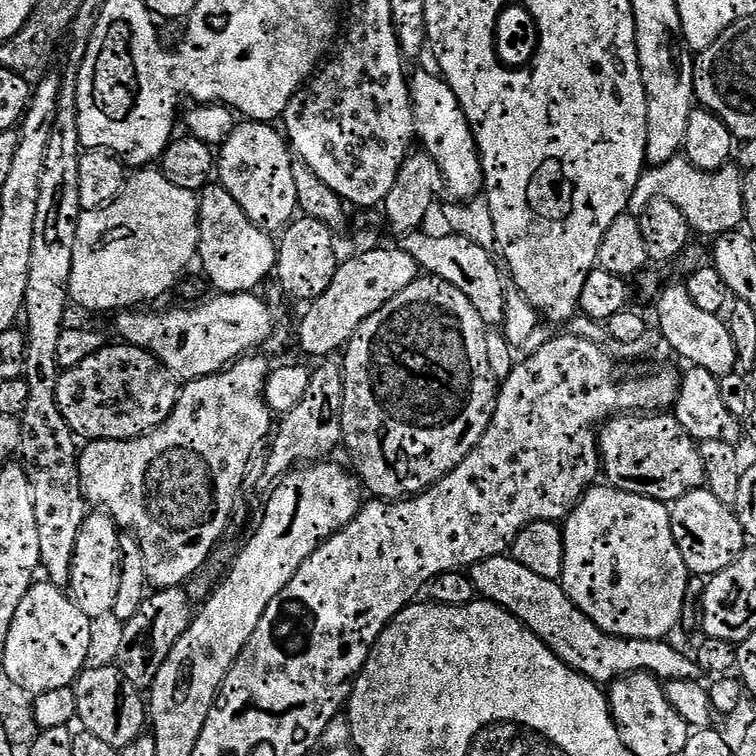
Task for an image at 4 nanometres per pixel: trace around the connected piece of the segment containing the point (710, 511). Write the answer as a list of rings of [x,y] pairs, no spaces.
[[[707,490],[691,492],[674,501],[670,511],[674,542],[678,542],[678,550],[682,550],[682,558],[693,577],[717,576],[744,552],[746,537],[735,511],[729,505],[718,502],[718,498],[714,498],[712,492]]]

